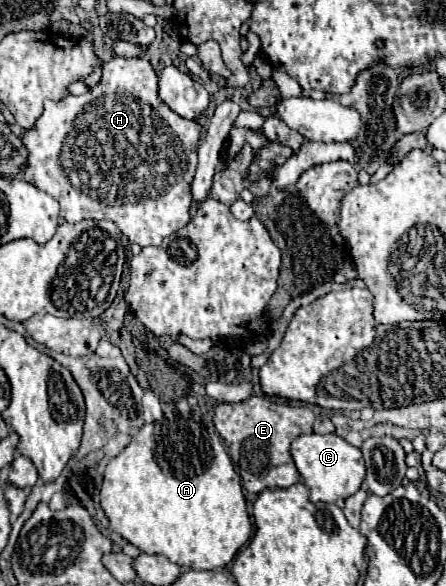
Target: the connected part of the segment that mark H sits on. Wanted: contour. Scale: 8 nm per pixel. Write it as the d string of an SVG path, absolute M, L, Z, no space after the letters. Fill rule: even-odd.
M115 57L103 65L103 77L89 93L79 97L69 95L61 101L45 101L45 111L37 119L35 129L23 133L29 159L21 177L57 199L65 221L109 219L131 243L151 247L185 227L191 219L191 181L197 167L199 139L199 121L175 115L159 99L157 73L149 61Z

